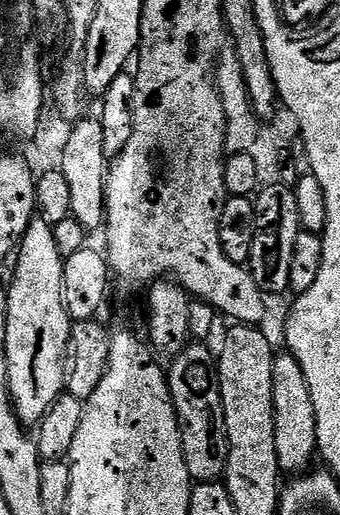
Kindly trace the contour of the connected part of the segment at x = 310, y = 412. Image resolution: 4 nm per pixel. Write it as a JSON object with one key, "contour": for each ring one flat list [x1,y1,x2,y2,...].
{"contour":[[289,352,275,355,272,368,272,396,278,467,283,473,303,473,317,453,316,408,312,403,304,372]]}

